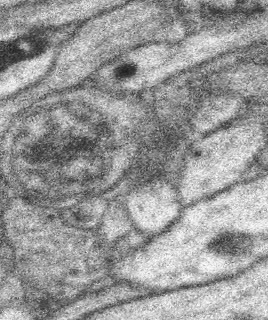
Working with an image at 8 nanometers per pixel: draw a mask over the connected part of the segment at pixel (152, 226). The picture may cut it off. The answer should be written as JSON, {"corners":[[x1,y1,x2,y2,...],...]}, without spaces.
{"corners":[[152,178,134,186,126,194,126,210,140,232,154,236,166,230,182,210,176,184]]}

